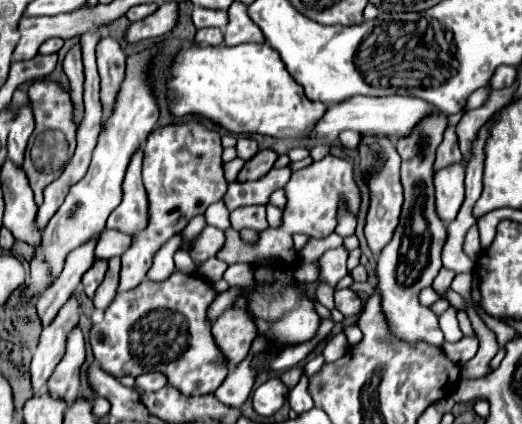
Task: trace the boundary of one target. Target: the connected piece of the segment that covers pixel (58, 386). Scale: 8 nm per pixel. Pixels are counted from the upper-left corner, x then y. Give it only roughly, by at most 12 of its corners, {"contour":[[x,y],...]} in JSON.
{"contour":[[73,330],[67,352],[47,380],[51,396],[73,404],[85,360],[81,330]]}

